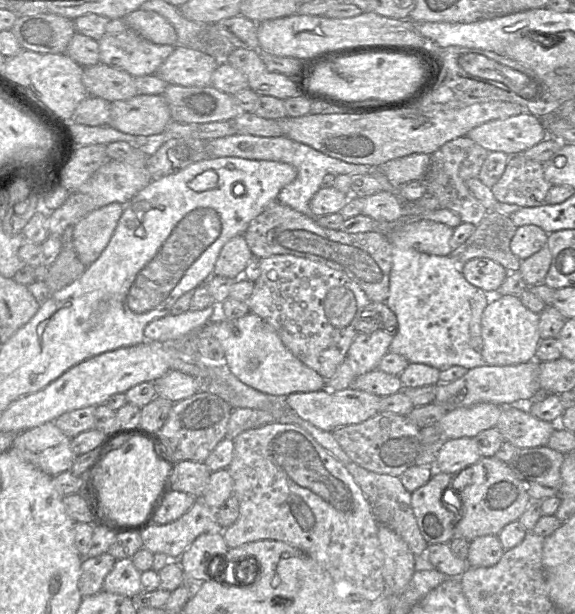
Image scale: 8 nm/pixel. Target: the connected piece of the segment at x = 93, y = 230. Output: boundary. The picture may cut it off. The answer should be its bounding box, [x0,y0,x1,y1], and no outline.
[73,203,125,267]

